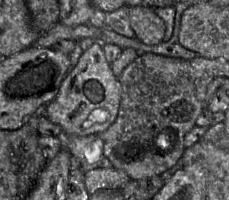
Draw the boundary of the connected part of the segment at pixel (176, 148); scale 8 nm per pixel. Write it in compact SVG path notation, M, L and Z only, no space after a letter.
M152 52L140 53L119 77L121 101L116 120L102 134L97 134L104 144L104 156L115 169L124 171L133 180L162 175L171 169L183 156L185 136L196 125L213 78L210 73L193 67L189 60Z

